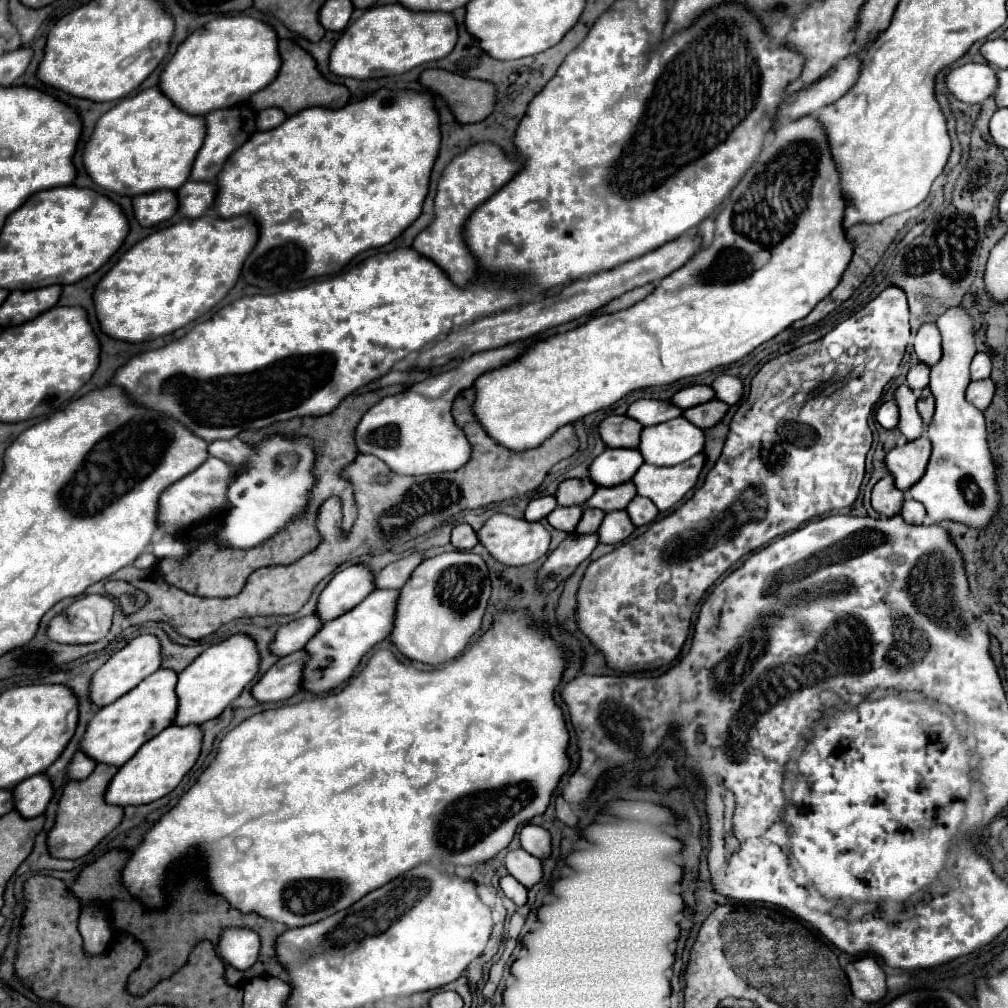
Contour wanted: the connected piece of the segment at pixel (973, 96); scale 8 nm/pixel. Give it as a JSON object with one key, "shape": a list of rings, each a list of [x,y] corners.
{"shape":[[[962,64],[944,76],[948,92],[966,104],[984,102],[994,92],[996,82],[996,72],[988,64]]]}

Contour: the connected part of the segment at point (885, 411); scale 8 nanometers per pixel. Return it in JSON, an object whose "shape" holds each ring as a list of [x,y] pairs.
{"shape":[[[894,400],[884,402],[876,414],[876,420],[880,422],[882,428],[896,428],[898,426],[898,406]]]}

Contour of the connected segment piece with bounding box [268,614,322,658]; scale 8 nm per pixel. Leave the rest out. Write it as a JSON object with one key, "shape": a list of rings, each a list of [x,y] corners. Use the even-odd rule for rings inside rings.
{"shape":[[[316,614],[294,620],[286,626],[280,626],[274,640],[270,642],[270,652],[278,658],[284,658],[292,652],[298,652],[304,648],[304,644],[322,628],[322,622]]]}

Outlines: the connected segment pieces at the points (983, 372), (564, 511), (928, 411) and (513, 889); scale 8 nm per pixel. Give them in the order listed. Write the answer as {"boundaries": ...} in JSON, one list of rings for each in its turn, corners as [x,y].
{"boundaries":[[[[978,352],[972,360],[972,380],[982,380],[982,378],[988,378],[990,376],[990,368],[992,368],[992,360],[986,352]]],[[[558,506],[554,512],[548,514],[546,520],[552,528],[570,534],[576,528],[576,524],[580,522],[580,518],[582,518],[582,508],[580,506],[570,506],[570,508]]],[[[924,388],[918,394],[918,412],[920,412],[924,424],[930,424],[930,420],[934,416],[934,396],[932,396],[930,388]]],[[[502,876],[500,878],[500,888],[502,888],[502,892],[516,904],[516,906],[522,906],[522,904],[526,904],[526,894],[528,894],[528,890],[520,884],[520,882],[516,882],[516,878],[514,876]]]]}

